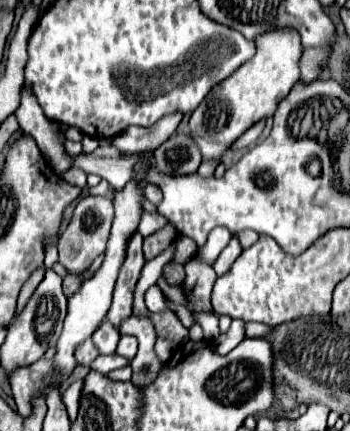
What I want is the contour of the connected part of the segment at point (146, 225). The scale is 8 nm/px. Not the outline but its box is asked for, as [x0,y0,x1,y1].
[139,212,167,236]

